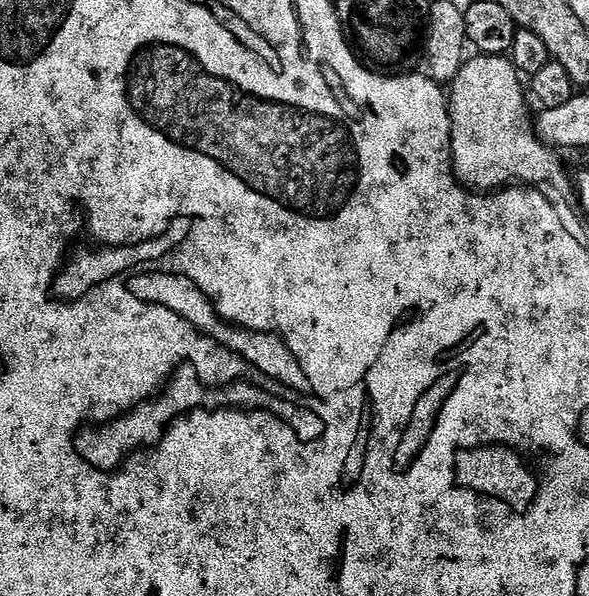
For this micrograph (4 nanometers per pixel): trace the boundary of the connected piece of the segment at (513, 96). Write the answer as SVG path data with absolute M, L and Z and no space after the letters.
M478 54L467 57L448 90L452 132L450 147L454 174L466 189L475 192L493 192L511 184L530 187L531 182L542 182L542 179L546 179L550 187L563 198L573 191L572 178L566 175L566 170L558 159L559 151L553 146L546 145L538 137L537 129L532 128L532 114L530 118L526 98L528 102L527 87L509 57L501 54Z

